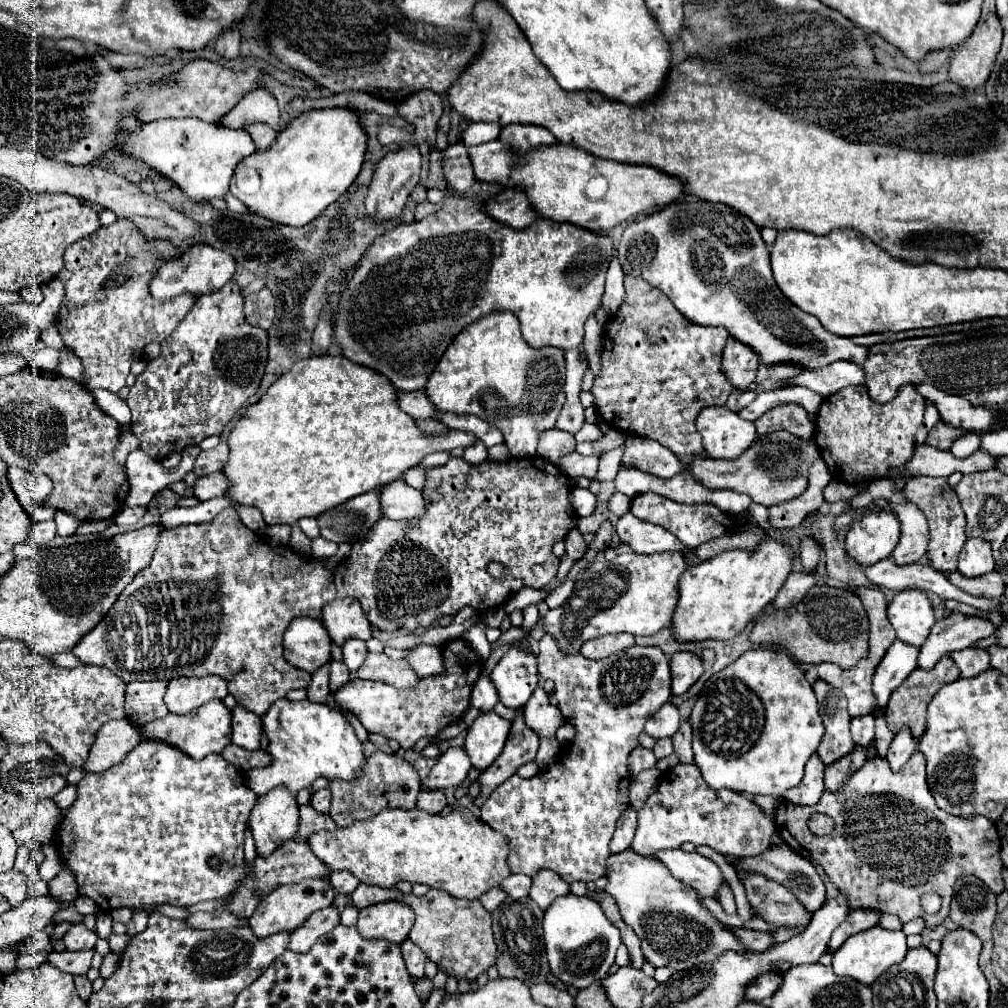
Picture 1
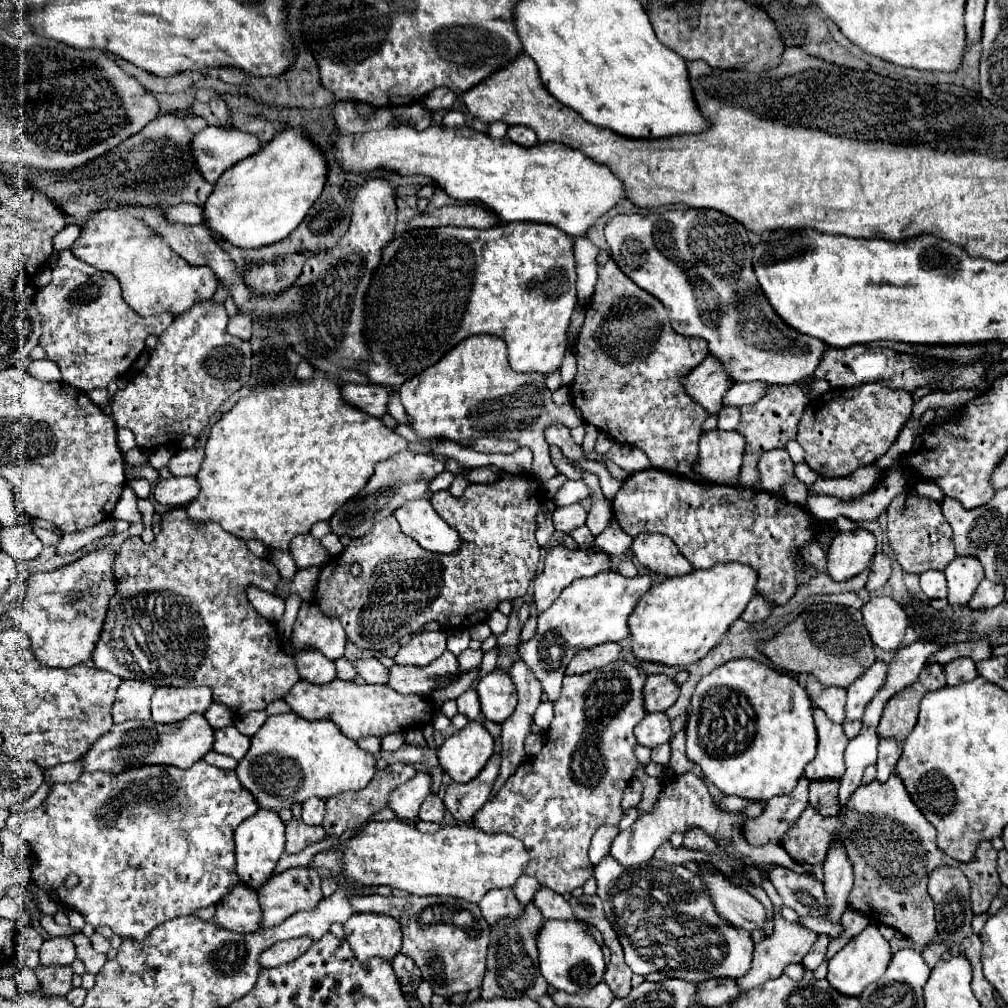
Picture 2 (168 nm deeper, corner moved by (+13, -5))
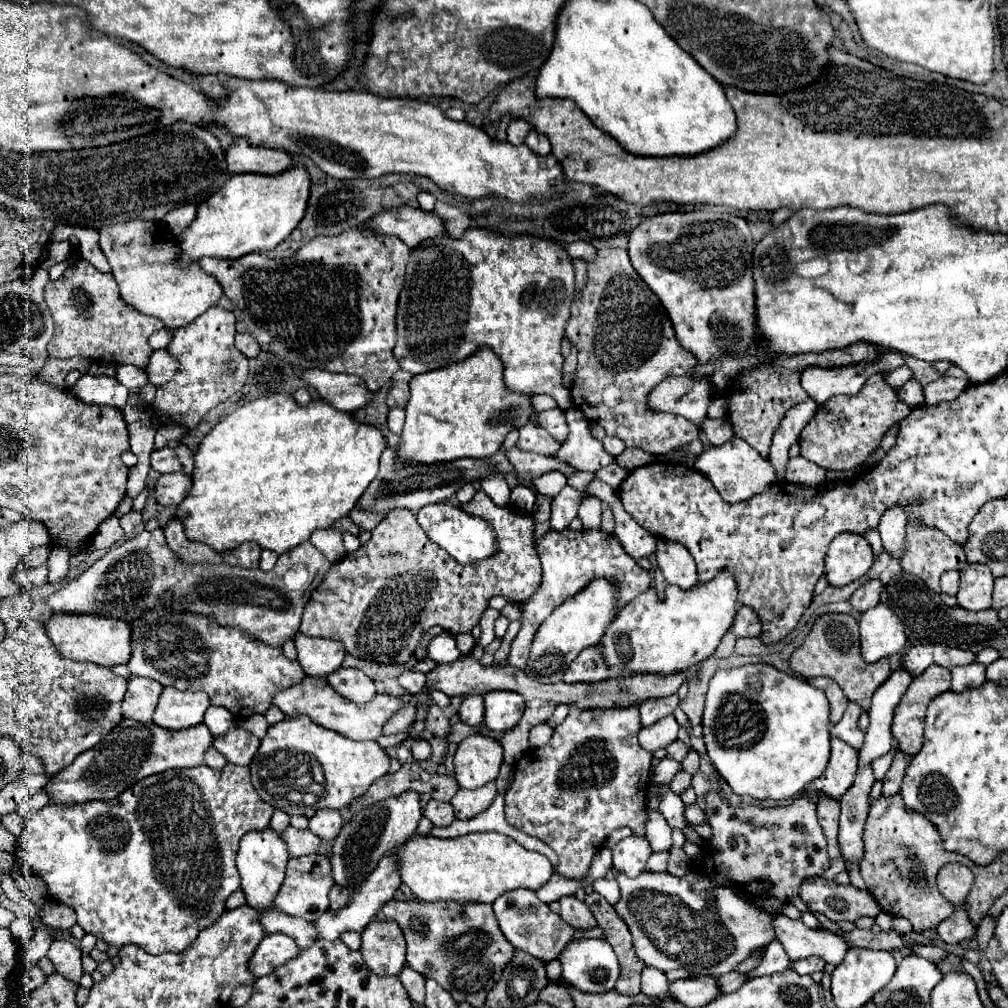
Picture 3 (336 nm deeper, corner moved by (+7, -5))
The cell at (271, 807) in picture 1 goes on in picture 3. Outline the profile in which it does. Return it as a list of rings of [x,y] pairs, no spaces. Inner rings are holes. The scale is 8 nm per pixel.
[[[271,826],[263,828],[263,832],[247,832],[239,842],[237,852],[237,868],[241,874],[241,890],[245,892],[247,904],[257,910],[267,910],[273,904],[275,894],[285,878],[285,866],[289,860],[287,844],[283,844],[281,834],[277,834]]]

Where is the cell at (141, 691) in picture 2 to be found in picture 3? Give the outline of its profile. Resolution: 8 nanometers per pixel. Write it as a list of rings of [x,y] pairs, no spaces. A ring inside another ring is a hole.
[[[133,676],[129,680],[129,688],[125,694],[125,700],[121,704],[123,710],[123,718],[131,718],[137,722],[151,722],[157,700],[161,696],[163,686],[157,680],[147,680],[147,678],[139,678]]]

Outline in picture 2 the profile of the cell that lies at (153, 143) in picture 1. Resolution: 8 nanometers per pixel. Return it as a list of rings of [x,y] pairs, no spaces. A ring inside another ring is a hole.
[[[207,126],[193,138],[195,162],[209,182],[217,182],[227,168],[251,158],[259,150],[259,138],[255,134],[241,132],[239,128]]]

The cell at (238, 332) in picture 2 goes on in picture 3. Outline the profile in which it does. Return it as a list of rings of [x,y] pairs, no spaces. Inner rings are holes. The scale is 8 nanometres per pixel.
[[[237,332],[237,336],[235,336],[235,346],[237,346],[247,358],[253,358],[255,352],[261,350],[261,348],[259,348],[259,342],[257,342],[253,336],[249,336],[249,332]]]

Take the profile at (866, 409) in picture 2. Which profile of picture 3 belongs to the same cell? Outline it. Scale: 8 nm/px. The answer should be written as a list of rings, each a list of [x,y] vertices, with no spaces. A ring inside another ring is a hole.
[[[883,374],[869,376],[855,396],[833,396],[817,408],[815,416],[801,432],[801,456],[825,470],[853,470],[867,462],[879,448],[887,430],[909,412],[911,408],[897,398],[893,388],[883,380]]]

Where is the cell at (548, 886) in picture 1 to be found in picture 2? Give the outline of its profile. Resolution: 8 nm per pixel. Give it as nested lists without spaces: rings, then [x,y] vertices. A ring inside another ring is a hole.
[[[543,886],[541,890],[537,890],[533,904],[537,904],[545,920],[575,920],[575,914],[569,902],[561,894],[553,892],[551,888]]]

